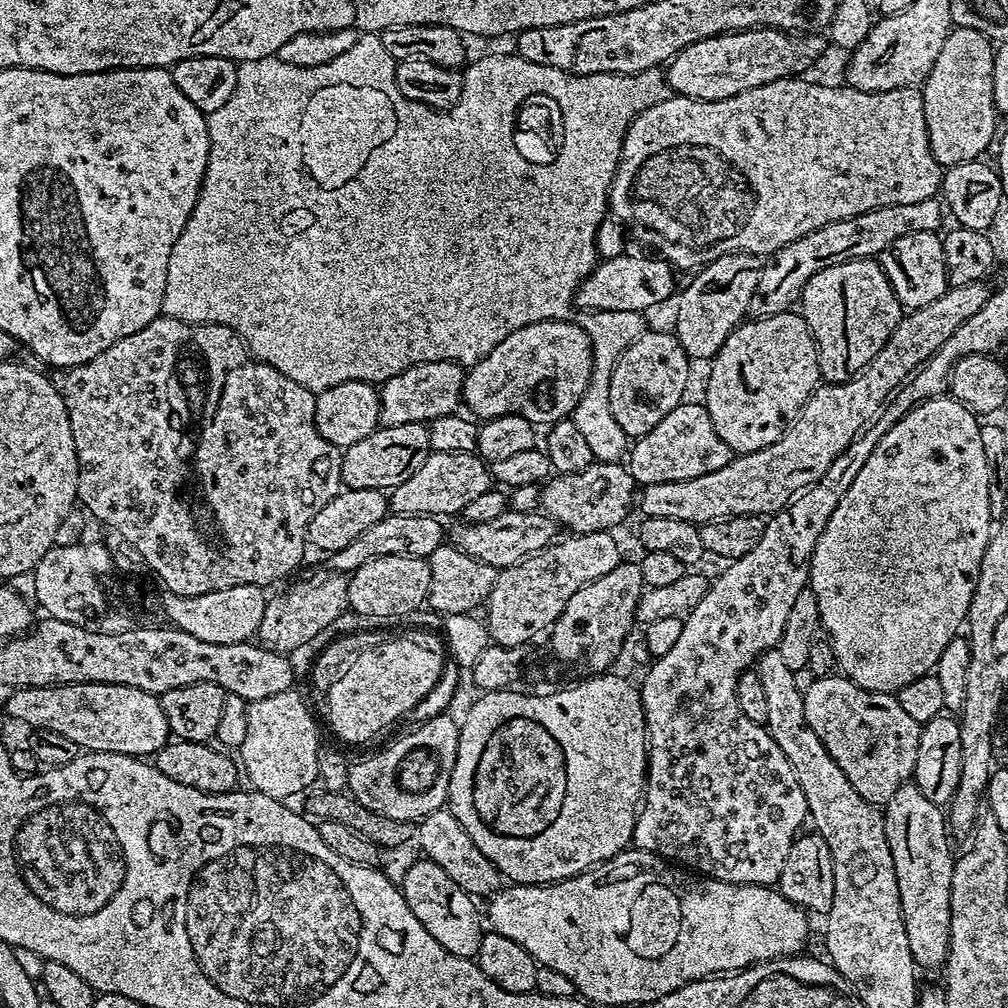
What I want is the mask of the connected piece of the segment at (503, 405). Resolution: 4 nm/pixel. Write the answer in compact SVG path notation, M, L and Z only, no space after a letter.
M571 319L543 320L522 326L514 330L514 334L502 338L486 358L467 369L463 407L468 407L467 411L481 421L493 420L496 416L521 416L533 426L550 426L556 420L571 417L592 377L592 339L586 334L583 323L572 323Z

